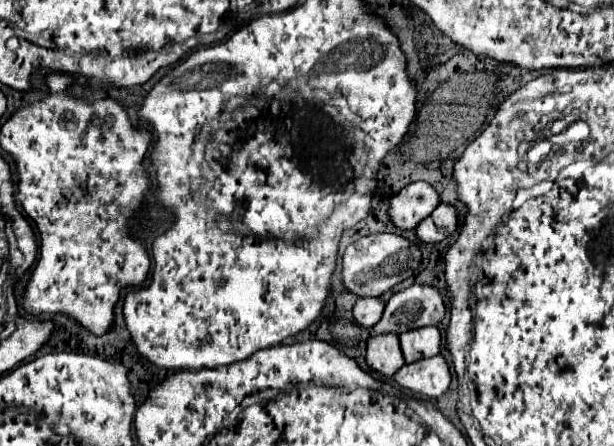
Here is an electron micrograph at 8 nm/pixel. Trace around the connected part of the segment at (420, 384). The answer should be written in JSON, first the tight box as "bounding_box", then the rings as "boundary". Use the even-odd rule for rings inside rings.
{"bounding_box":[393,356,451,398],"boundary":[[[433,356],[415,364],[405,364],[393,380],[411,392],[427,398],[439,398],[451,384],[451,372],[441,356]]]}

